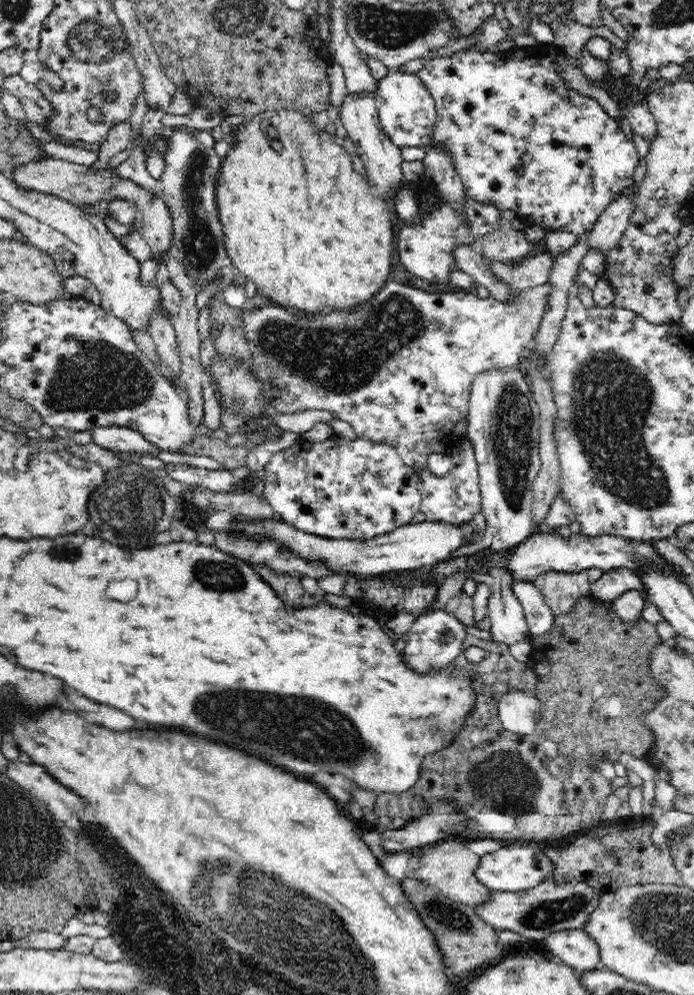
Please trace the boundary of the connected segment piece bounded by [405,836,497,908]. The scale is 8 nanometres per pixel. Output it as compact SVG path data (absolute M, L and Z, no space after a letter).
M453 836L434 844L422 846L417 855L412 855L409 858L405 873L410 878L435 886L437 890L440 890L452 900L472 908L478 908L478 906L482 908L482 906L488 906L494 900L497 892L488 888L478 878L476 872L478 872L480 866L482 866L482 856L476 854L470 848L470 838L467 836Z

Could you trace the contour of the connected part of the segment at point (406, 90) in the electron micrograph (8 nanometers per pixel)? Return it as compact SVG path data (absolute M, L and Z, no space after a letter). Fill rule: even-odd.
M390 72L386 80L380 80L380 88L376 92L374 101L380 126L394 144L400 149L403 147L429 148L436 122L436 105L414 74Z

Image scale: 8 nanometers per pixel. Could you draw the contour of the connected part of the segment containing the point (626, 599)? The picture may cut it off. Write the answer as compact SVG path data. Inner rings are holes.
M630 589L607 605L621 626L634 629L644 621L644 602L642 592Z

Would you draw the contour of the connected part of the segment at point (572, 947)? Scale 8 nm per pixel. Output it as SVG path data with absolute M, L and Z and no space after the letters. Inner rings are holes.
M586 930L554 932L542 943L551 956L584 974L602 969L602 949Z

